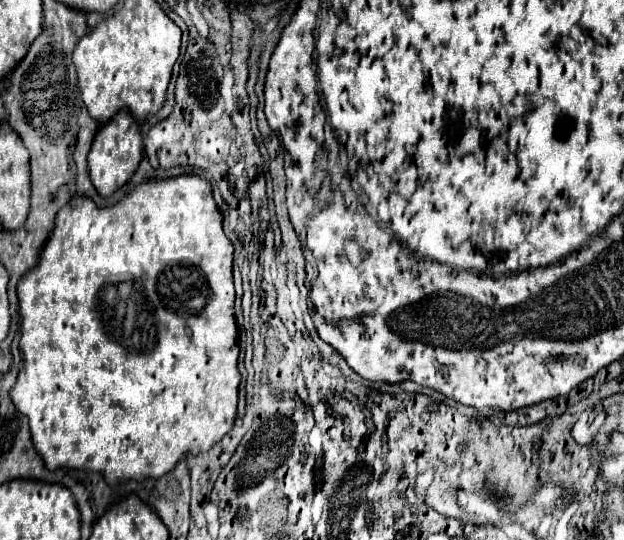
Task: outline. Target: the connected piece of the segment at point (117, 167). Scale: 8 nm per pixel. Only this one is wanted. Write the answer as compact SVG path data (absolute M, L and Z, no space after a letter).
M121 110L119 114L115 114L115 118L111 118L111 122L99 128L91 152L87 156L87 162L89 162L91 182L103 198L109 198L117 188L121 188L133 176L133 172L137 170L143 158L141 148L143 148L143 140L141 140L139 124L135 122L135 118L131 118L131 114L127 114L127 110Z

